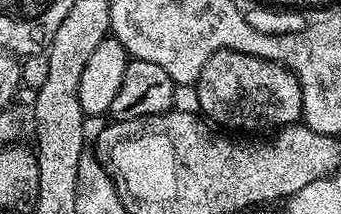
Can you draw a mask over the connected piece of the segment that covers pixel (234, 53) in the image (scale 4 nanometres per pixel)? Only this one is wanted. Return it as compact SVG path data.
M229 48L214 53L206 66L202 66L202 74L195 82L194 91L200 103L199 111L213 125L244 132L240 134L264 134L267 128L287 128L304 115L300 79L291 70L273 60Z

